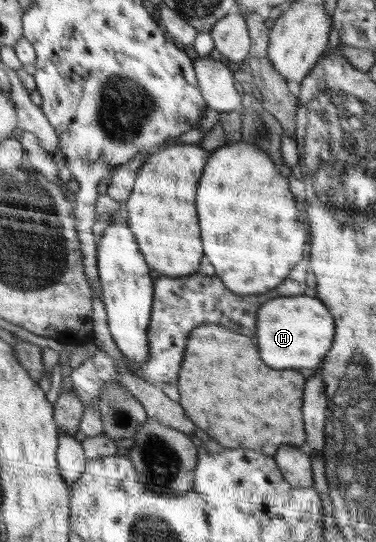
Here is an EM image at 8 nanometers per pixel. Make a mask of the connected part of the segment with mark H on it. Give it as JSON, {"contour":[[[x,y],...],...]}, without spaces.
{"contour":[[[303,295],[287,296],[287,298],[275,298],[273,302],[267,302],[261,306],[261,318],[257,318],[257,340],[261,358],[265,358],[267,366],[273,368],[315,368],[321,364],[323,356],[329,352],[332,346],[335,332],[334,318],[328,308],[317,297]]]}

